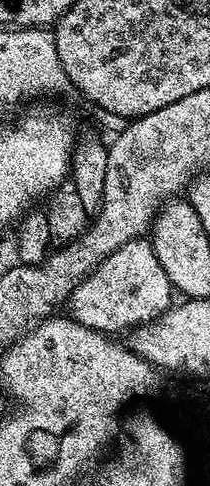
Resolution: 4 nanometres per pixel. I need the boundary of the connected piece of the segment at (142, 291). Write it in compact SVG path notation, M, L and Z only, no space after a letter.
M147 238L125 242L109 258L102 260L84 280L73 289L69 297L69 315L71 319L81 322L81 326L89 326L93 330L104 334L126 333L139 324L148 324L162 316L168 308L172 307L173 289L165 270L161 270L161 262L157 262L157 254L151 248L151 241Z

